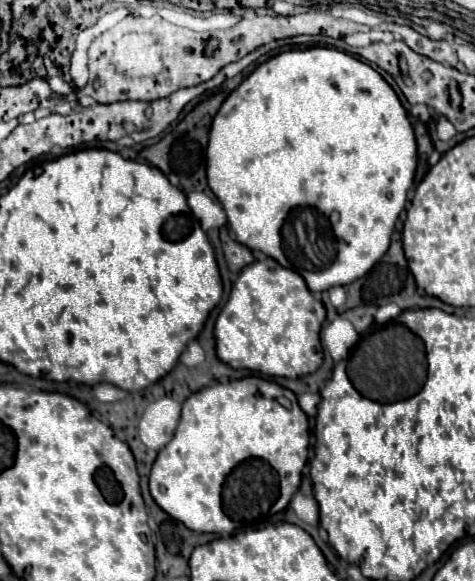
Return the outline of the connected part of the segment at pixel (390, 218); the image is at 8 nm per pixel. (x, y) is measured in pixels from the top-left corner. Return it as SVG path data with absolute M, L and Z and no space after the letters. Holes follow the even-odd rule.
M315 46L311 48L294 48L279 53L269 61L261 63L219 107L211 131L209 131L209 145L207 145L207 181L219 203L223 205L227 213L227 221L231 231L235 233L235 239L255 251L263 251L267 257L275 259L281 267L297 271L311 293L321 293L337 285L349 285L353 281L366 275L376 264L381 255L385 255L391 233L395 229L397 217L399 217L405 201L407 201L407 191L413 185L413 175L417 167L417 145L415 145L415 135L413 135L413 125L411 124L407 111L401 105L397 93L391 89L391 85L367 63L359 61L357 57L351 57L342 50L333 47ZM315 209L321 211L325 217L329 217L333 211L337 211L341 217L331 229L321 229L319 223L315 221Z

